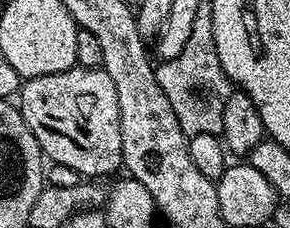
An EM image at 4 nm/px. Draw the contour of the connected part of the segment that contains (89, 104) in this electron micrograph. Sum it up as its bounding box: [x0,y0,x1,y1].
[17,64,123,180]

